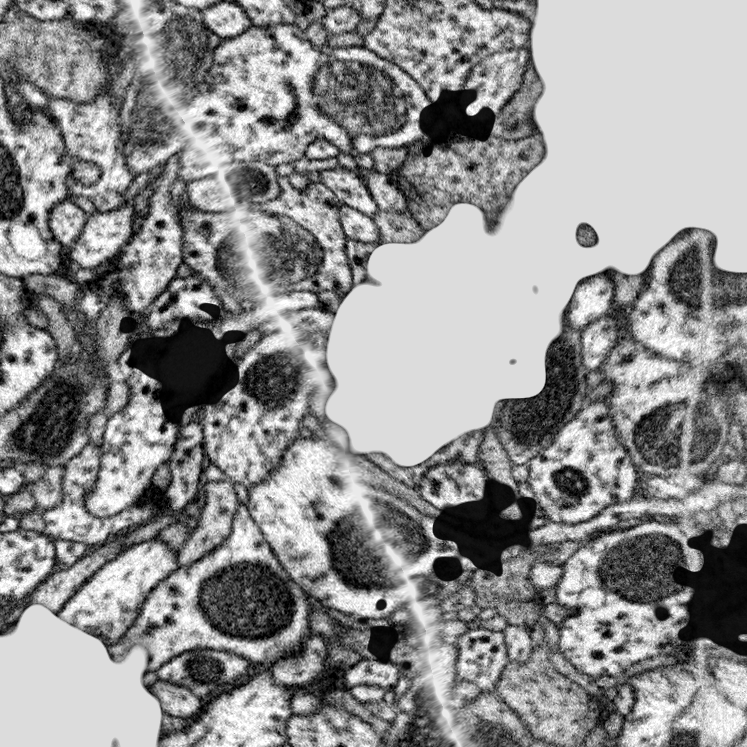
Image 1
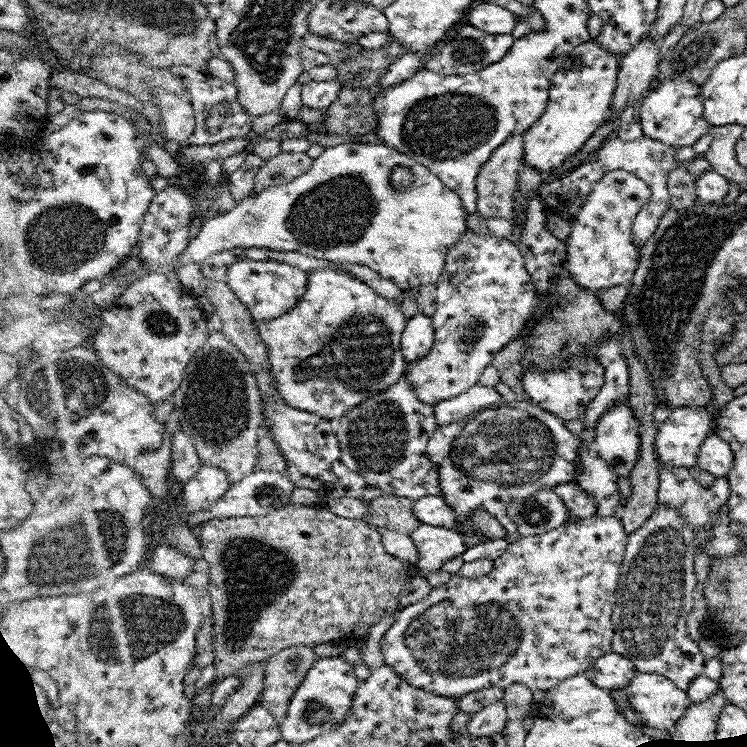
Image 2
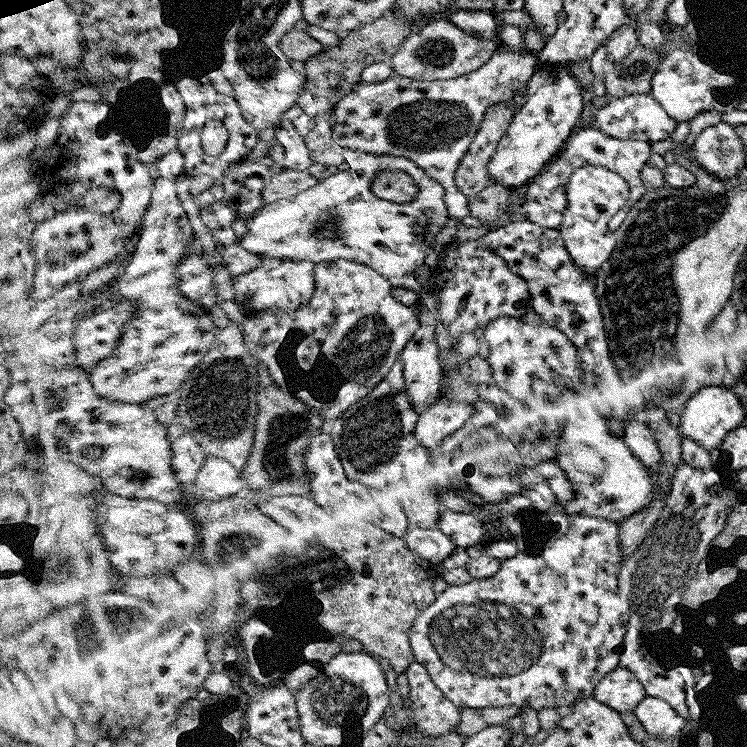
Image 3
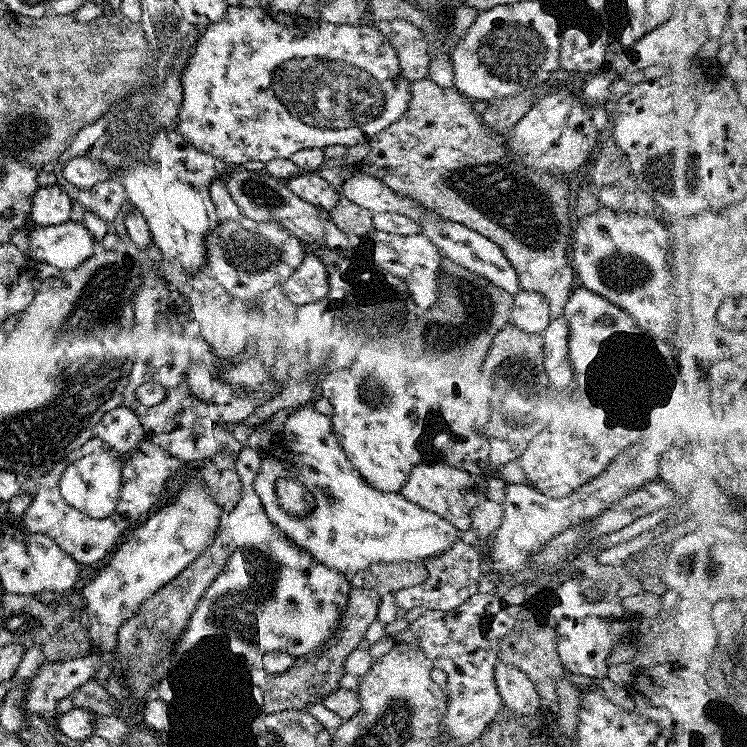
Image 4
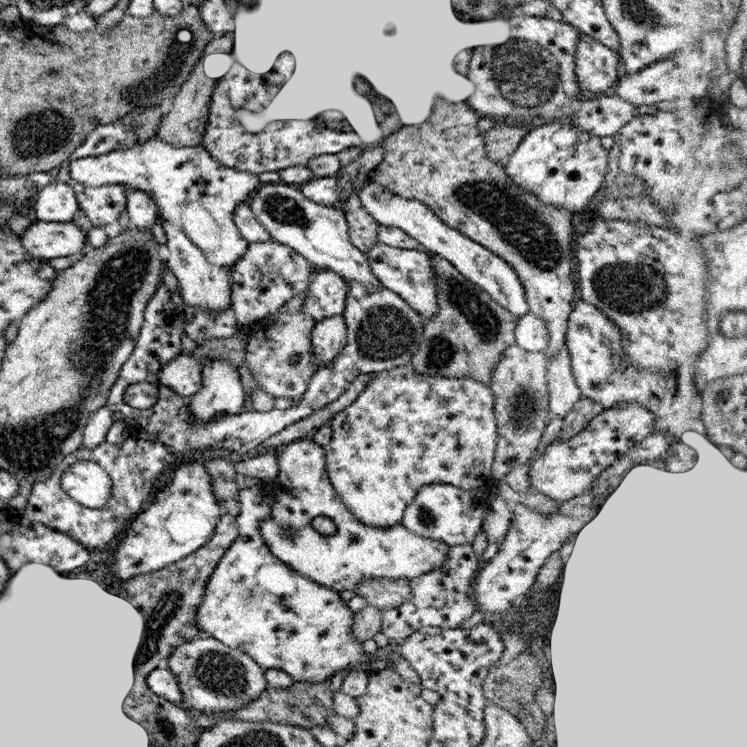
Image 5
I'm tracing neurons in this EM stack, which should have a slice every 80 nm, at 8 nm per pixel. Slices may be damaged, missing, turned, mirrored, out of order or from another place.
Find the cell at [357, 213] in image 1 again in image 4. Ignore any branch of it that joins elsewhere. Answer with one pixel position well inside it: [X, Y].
[309, 186]

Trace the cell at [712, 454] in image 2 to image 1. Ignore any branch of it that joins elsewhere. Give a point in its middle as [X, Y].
[65, 221]

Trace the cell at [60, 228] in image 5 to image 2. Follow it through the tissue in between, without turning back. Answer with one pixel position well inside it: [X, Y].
[677, 443]

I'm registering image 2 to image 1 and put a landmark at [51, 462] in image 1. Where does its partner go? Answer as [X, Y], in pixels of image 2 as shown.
[680, 220]

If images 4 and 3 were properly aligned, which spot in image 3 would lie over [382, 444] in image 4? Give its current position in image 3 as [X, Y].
[347, 291]

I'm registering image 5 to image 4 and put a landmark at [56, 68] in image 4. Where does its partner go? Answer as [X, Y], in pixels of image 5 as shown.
[66, 74]

